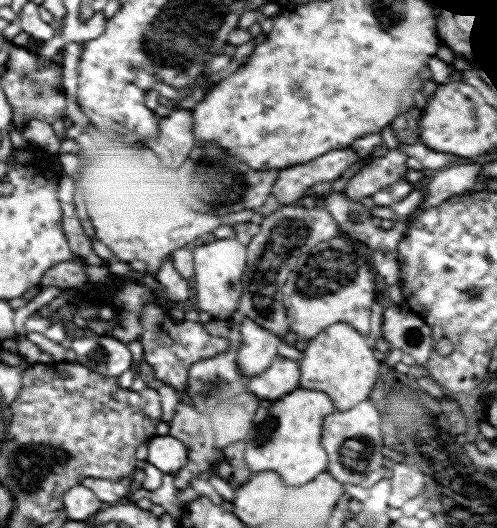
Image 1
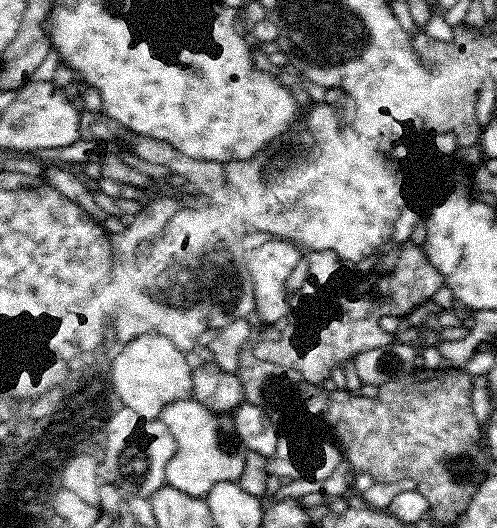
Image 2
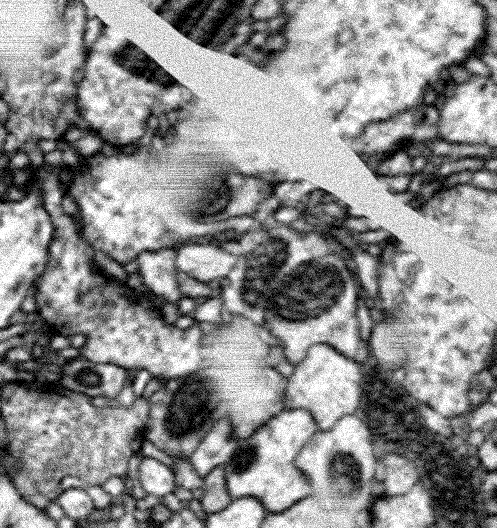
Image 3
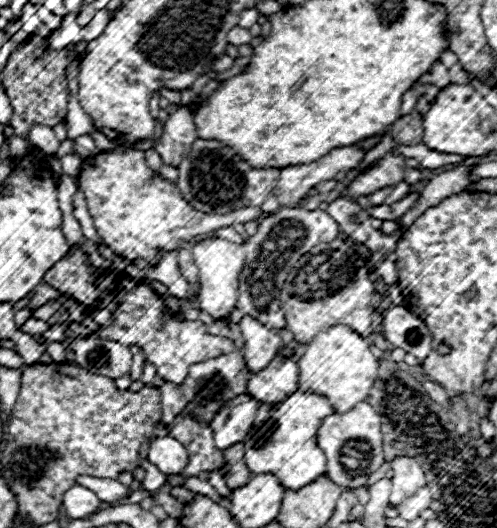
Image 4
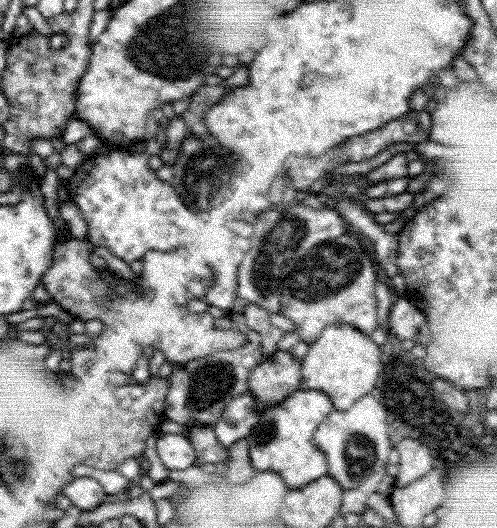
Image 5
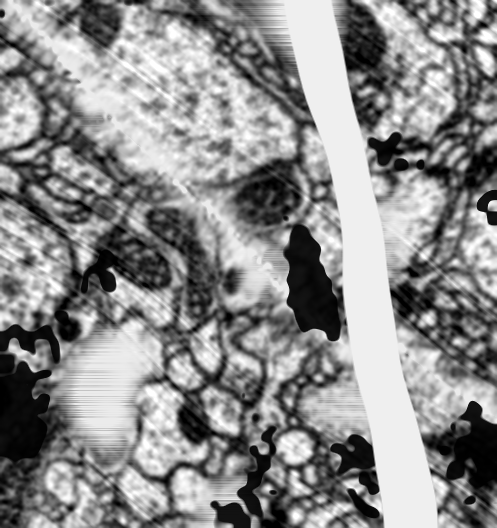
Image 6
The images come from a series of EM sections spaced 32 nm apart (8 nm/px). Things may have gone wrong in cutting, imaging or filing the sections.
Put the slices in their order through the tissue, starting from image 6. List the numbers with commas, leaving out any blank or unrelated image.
6, 1, 4, 2, 5, 3

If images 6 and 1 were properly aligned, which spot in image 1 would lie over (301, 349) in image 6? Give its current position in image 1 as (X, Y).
(153, 354)

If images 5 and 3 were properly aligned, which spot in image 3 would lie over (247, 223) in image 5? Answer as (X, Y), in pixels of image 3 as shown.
(233, 243)

